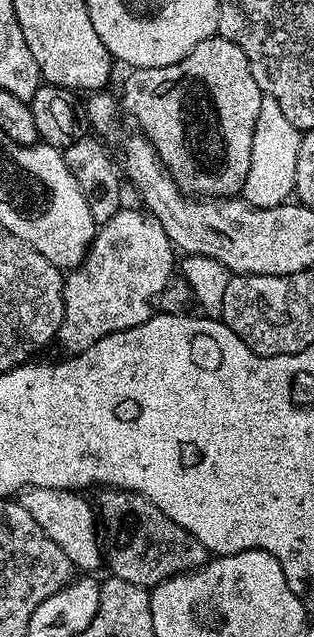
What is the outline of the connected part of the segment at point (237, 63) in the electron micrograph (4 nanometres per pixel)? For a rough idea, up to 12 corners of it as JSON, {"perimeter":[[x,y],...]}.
{"perimeter":[[216,36],[135,68],[122,113],[188,196],[238,195],[265,97]]}

